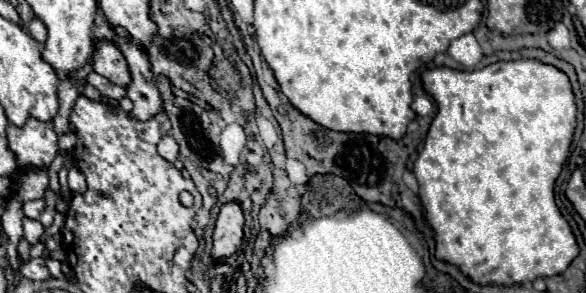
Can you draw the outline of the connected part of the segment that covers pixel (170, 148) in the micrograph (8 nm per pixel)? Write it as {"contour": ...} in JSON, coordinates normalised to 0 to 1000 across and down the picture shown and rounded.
{"contour":[[[283,457],[283,464],[273,478],[273,491],[270,491],[270,519],[273,519],[273,532],[283,539],[287,553],[300,553],[300,539],[304,539],[304,491],[300,491],[300,478]]]}

